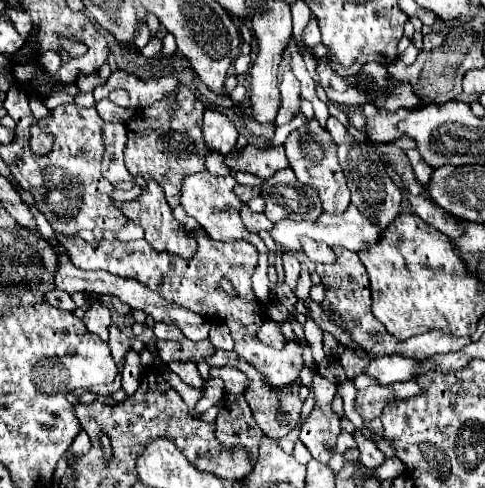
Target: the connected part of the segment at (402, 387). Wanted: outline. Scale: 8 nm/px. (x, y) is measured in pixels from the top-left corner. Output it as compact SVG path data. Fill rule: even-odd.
M411 380L411 382L397 382L397 384L393 384L393 390L397 394L397 400L413 398L413 396L419 396L419 394L425 392L419 384L415 384L415 380Z

